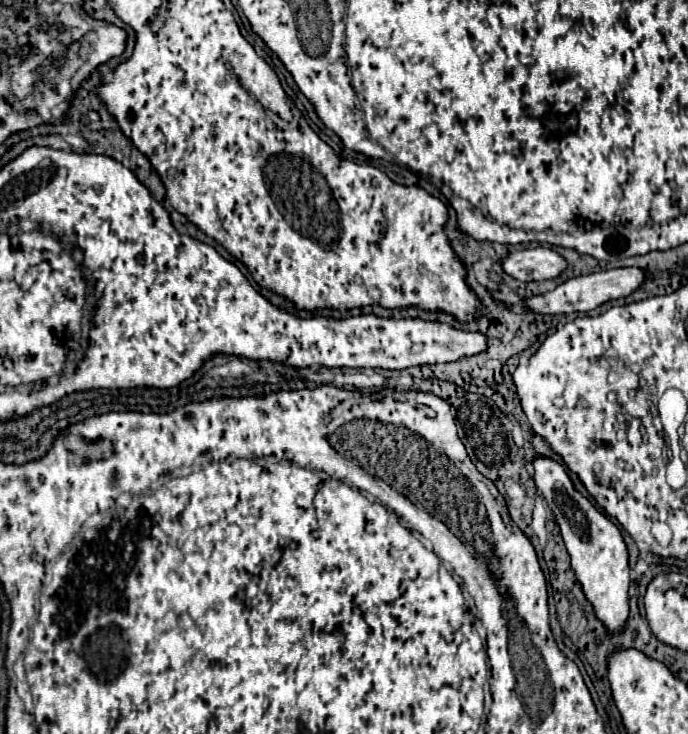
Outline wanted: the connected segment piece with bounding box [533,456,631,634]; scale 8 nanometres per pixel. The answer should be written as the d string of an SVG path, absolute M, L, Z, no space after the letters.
M537 456L533 468L535 468L535 486L545 496L549 508L555 514L567 552L571 556L571 570L575 572L575 578L581 584L585 598L591 602L595 616L603 622L607 634L617 634L625 630L629 618L631 568L629 568L627 546L623 542L619 528L573 488L573 482L567 476L563 464L551 458Z

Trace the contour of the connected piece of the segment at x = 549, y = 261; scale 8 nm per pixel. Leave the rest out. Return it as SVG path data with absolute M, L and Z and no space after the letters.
M547 246L525 248L503 260L503 270L521 282L557 278L565 268L565 258Z

